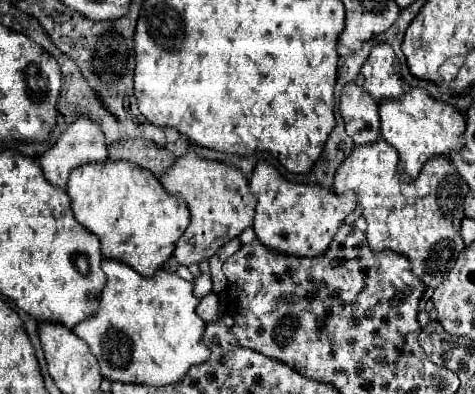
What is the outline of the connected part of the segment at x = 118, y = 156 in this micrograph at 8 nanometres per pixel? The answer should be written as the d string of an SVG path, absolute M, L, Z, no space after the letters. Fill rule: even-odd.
M129 139L111 145L109 159L129 161L137 167L151 171L157 179L161 177L161 173L165 173L165 169L169 169L169 165L173 165L173 161L177 161L177 157L171 151L165 151L163 147L155 147L149 141L129 141Z

